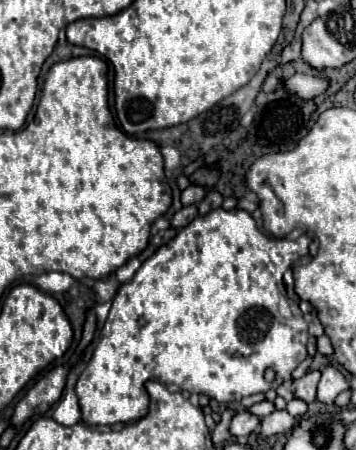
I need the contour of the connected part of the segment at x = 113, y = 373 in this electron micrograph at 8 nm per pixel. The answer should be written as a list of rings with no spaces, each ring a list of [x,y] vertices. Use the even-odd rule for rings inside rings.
[[[214,209],[204,217],[196,217],[188,227],[180,229],[178,235],[162,245],[150,259],[146,259],[140,269],[136,271],[134,279],[130,283],[120,285],[114,301],[112,301],[112,309],[110,315],[102,327],[100,333],[100,341],[94,347],[94,353],[86,365],[86,369],[80,373],[78,383],[76,383],[76,395],[80,399],[80,411],[82,411],[82,421],[88,425],[116,425],[116,423],[130,423],[130,421],[138,421],[146,415],[148,411],[148,393],[144,389],[144,383],[148,379],[156,379],[162,381],[164,385],[176,385],[180,387],[180,391],[188,391],[188,393],[198,393],[198,395],[206,395],[216,399],[218,403],[238,403],[242,397],[250,397],[254,393],[266,393],[270,389],[276,389],[278,385],[290,381],[292,371],[308,357],[306,353],[306,341],[308,341],[308,325],[302,319],[302,313],[297,303],[293,303],[288,298],[285,285],[282,285],[282,275],[286,269],[290,269],[290,265],[302,257],[308,255],[308,245],[310,245],[310,237],[302,235],[296,241],[290,239],[268,239],[262,231],[256,229],[256,221],[252,219],[250,213],[246,213],[244,209],[232,209],[232,211],[224,211]],[[272,367],[276,371],[276,379],[272,383],[268,383],[264,379],[264,371]]]

